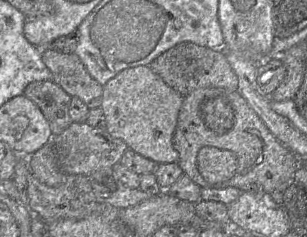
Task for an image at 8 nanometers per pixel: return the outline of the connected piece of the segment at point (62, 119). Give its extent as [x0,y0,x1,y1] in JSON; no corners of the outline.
[23,81,73,137]

